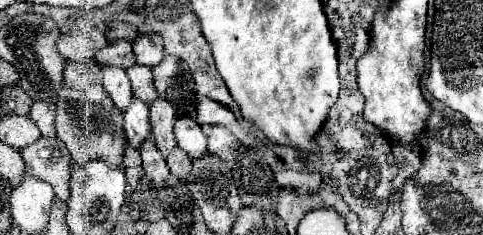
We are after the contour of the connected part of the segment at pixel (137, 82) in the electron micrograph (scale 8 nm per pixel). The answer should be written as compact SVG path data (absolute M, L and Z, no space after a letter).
M133 64L129 70L129 80L133 84L133 96L143 100L145 104L151 104L157 98L157 90L153 86L151 68L145 68L143 64Z

